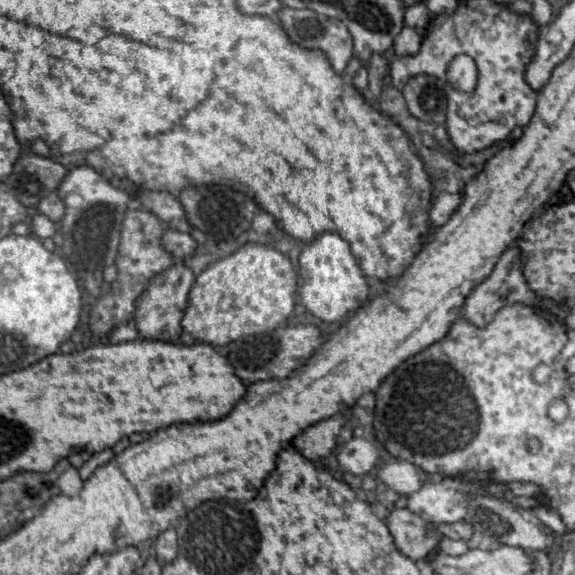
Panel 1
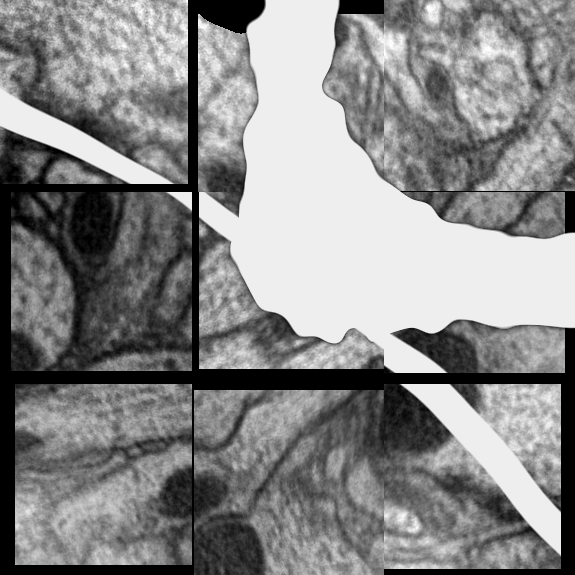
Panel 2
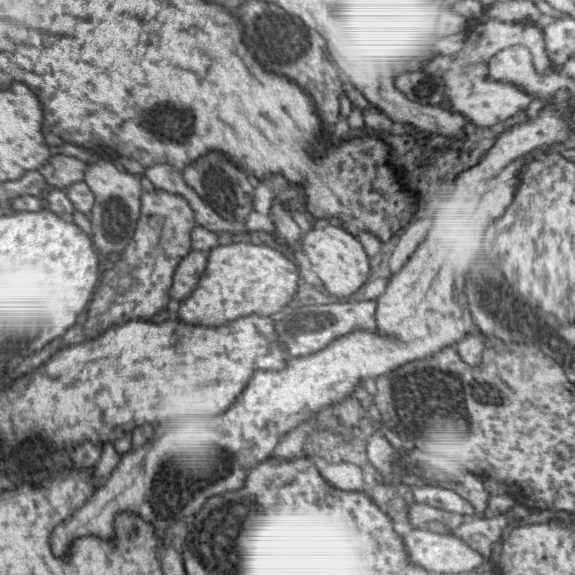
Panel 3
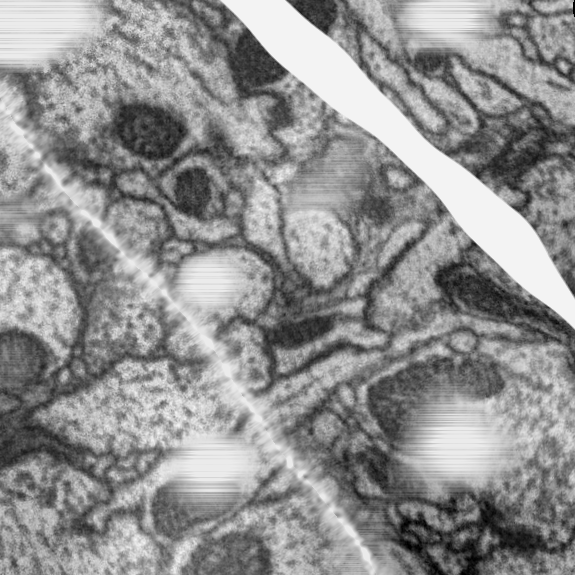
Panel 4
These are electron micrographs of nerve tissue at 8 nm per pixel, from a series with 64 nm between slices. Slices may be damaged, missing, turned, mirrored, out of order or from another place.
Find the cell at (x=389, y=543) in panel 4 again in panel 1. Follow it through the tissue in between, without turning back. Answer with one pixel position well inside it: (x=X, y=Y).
(x=506, y=565)

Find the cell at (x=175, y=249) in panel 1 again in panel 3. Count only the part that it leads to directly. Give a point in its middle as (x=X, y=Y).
(x=202, y=240)

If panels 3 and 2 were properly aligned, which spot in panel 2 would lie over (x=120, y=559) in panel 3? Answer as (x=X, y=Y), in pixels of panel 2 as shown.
(x=136, y=545)

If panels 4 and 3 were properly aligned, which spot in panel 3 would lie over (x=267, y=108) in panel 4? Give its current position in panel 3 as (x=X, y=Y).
(x=279, y=103)

